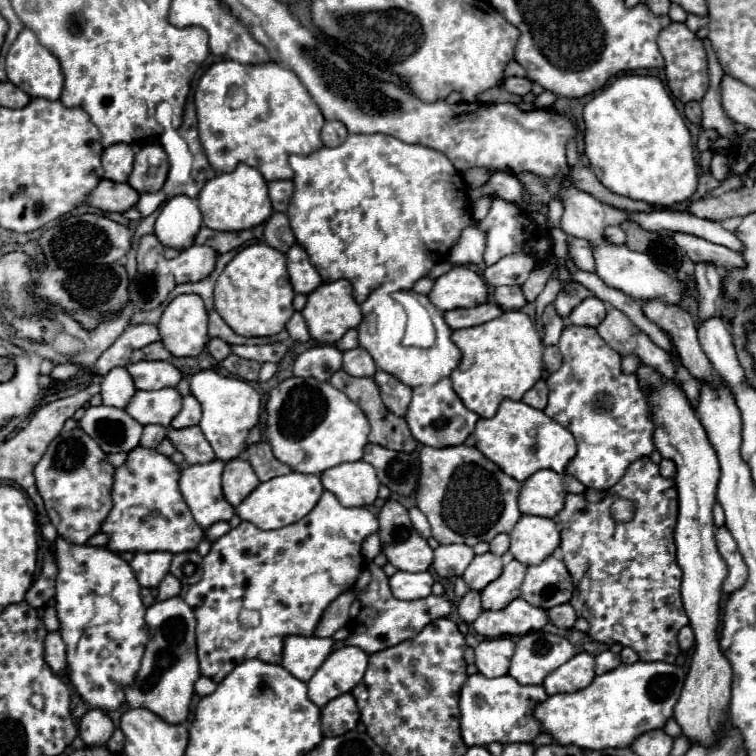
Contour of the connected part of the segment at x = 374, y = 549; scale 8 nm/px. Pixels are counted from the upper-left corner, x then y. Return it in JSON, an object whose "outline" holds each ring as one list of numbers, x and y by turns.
{"outline":[[374,533,374,535,370,535,370,537,364,541,364,545,362,545,362,555,364,555,364,559,370,563,370,561,380,553,380,549,382,549,380,535]]}

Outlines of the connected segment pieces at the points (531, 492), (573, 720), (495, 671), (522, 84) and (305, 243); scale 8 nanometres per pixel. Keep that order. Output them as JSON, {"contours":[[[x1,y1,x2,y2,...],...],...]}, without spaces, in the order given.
{"contours":[[[542,469,522,483,518,505,524,515,556,517,564,507,564,499,566,491,562,485,562,475,550,469]],[[636,661,634,665,618,665,616,669,598,675,586,689,548,697,534,717,552,733,560,745,578,745,582,749,630,747,636,737,652,729,662,729,672,717,674,705,686,681,686,671,676,663,666,661]],[[510,637,486,639,478,643,476,651,476,667,486,677,502,677,508,673,510,657,514,653,514,641]],[[508,77,508,79,504,79,502,87,504,87,506,91,510,91,510,93,522,97,522,95,530,93,532,81,530,81,530,79,522,79,522,77]],[[348,135,346,141,338,147,322,147,310,155,292,155,290,157,290,167,294,169,294,197,290,201,288,217,290,217,290,227,294,229,296,241,308,251,310,263,318,269,320,277,324,281,336,281,336,279,348,279,354,287,354,299,358,303,366,301,366,297,378,289,380,285,388,281,396,281,396,290,412,289,414,283,430,273,430,269,446,255,448,247,452,247,464,227,472,223,472,203,468,197,468,185,462,179,462,175,454,169,450,159,444,153,438,153,434,149,422,147,422,145,410,145,404,143,396,137,390,135]]]}

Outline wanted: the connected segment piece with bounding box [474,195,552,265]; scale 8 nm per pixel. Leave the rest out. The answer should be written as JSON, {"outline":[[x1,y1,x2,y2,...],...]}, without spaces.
{"outline":[[490,195,490,201,492,203,490,203,488,215,474,223,486,235,486,251,484,251,484,263,486,265,494,265,498,259,512,255,512,253,518,253,518,251,530,253,536,259,536,263,542,263,552,255,552,239,548,235,548,229,540,229,532,221,528,211,524,211,516,203,504,201,498,195]]}

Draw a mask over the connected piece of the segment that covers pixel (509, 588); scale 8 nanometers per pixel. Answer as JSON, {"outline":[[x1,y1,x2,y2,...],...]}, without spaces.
{"outline":[[512,559,508,565,504,565,502,575,490,585,486,585,486,589,482,591,482,607,498,611,504,609,516,597,520,597,520,585,524,581,524,575,526,565,522,565,520,561]]}

